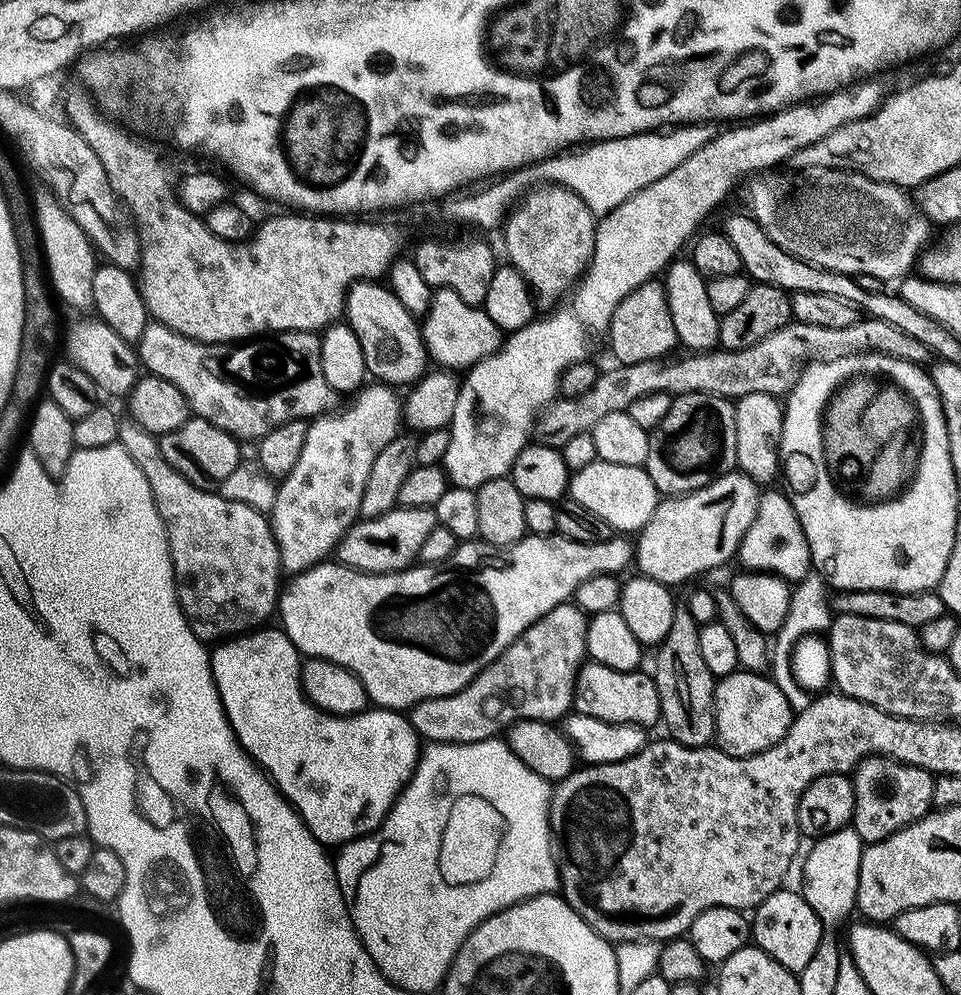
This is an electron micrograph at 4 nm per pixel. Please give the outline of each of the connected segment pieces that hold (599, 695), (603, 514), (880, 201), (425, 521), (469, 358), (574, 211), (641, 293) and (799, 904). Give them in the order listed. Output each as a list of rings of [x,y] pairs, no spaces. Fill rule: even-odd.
[[[585,662],[580,665],[580,673],[576,675],[575,711],[598,718],[611,724],[636,724],[639,728],[651,729],[651,724],[659,725],[660,699],[658,686],[651,675],[644,670],[623,672],[610,670],[610,666],[602,666]]]
[[[595,460],[571,473],[567,495],[571,503],[586,506],[620,534],[636,534],[650,522],[658,503],[658,493],[647,467],[618,466],[618,462]],[[632,532],[632,533],[628,533]]]
[[[810,168],[792,172],[785,176],[760,174],[747,181],[748,189],[744,192],[747,211],[760,223],[762,230],[766,230],[770,242],[782,246],[782,250],[794,254],[794,258],[802,262],[847,276],[873,276],[885,282],[896,282],[915,269],[912,267],[928,240],[930,221],[920,213],[915,199],[905,189],[845,168]]]
[[[397,506],[378,518],[357,519],[337,544],[334,556],[339,563],[360,572],[401,572],[419,561],[422,542],[436,524],[436,514],[431,508]]]
[[[438,288],[433,291],[429,308],[422,316],[420,335],[433,361],[444,370],[467,370],[480,359],[499,351],[502,347],[502,331],[491,321],[483,307],[475,308],[470,302],[462,302],[454,290]]]
[[[545,184],[525,191],[503,221],[507,263],[517,268],[529,289],[547,306],[557,303],[584,275],[594,254],[598,220],[592,211],[560,184]]]
[[[659,279],[648,280],[638,286],[638,290],[626,294],[626,298],[619,302],[614,310],[606,338],[613,354],[617,356],[615,359],[621,364],[646,362],[650,358],[667,356],[675,349],[672,347],[677,347],[678,341],[674,322],[670,318],[666,290]]]
[[[781,890],[770,894],[770,898],[763,900],[754,910],[750,923],[755,947],[770,954],[770,958],[774,958],[774,962],[786,966],[786,970],[797,974],[809,965],[810,958],[813,957],[820,940],[826,936],[825,928],[818,918],[818,914],[811,909],[801,893],[796,890],[794,892]]]

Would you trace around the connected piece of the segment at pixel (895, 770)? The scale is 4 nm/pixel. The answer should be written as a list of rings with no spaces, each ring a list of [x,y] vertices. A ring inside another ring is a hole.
[[[868,756],[851,773],[854,786],[854,814],[851,827],[865,845],[890,838],[898,830],[927,816],[933,807],[934,776],[925,768],[903,764],[888,756]]]

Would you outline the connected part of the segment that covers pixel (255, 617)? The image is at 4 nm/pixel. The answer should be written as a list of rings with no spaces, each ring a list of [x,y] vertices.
[[[135,422],[121,423],[118,443],[124,447],[126,454],[130,454],[134,466],[142,470],[146,483],[150,485],[154,506],[158,506],[158,514],[166,530],[168,553],[176,575],[176,600],[188,620],[190,630],[194,630],[199,640],[219,642],[267,625],[271,621],[268,619],[271,616],[273,619],[277,611],[282,591],[280,551],[269,517],[257,508],[226,498],[219,491],[199,488],[182,478],[182,474],[178,474],[178,470],[174,470],[174,466],[162,458],[157,437]]]

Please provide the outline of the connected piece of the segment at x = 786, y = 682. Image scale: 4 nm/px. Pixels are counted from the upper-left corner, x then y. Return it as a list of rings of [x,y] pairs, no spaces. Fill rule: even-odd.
[[[813,570],[809,572],[806,578],[797,581],[792,588],[790,607],[786,612],[786,619],[774,634],[774,641],[770,648],[770,675],[782,694],[785,695],[793,713],[806,710],[813,699],[809,690],[801,687],[793,674],[792,652],[794,646],[805,636],[827,633],[833,619],[834,613],[831,609],[827,580],[820,572]]]

